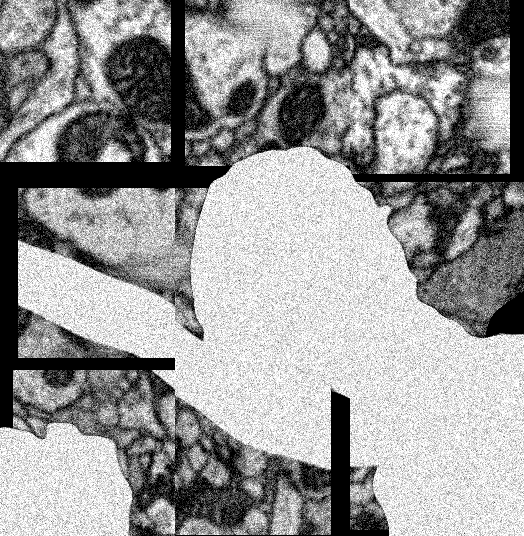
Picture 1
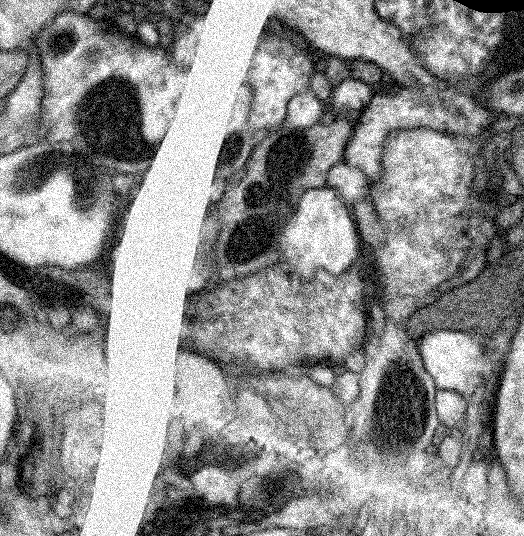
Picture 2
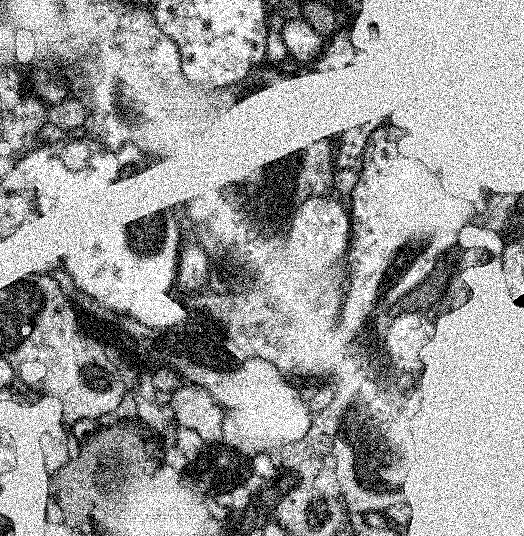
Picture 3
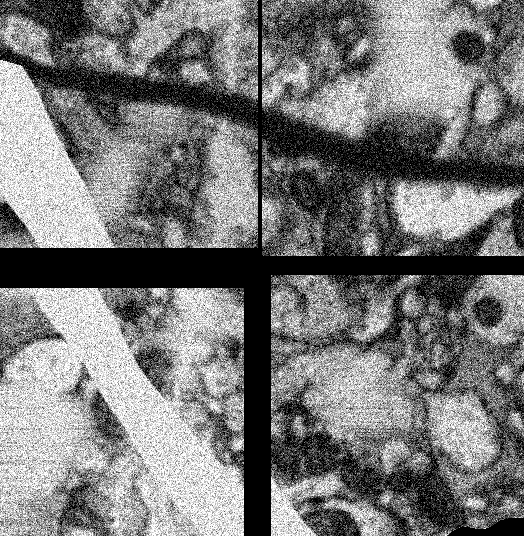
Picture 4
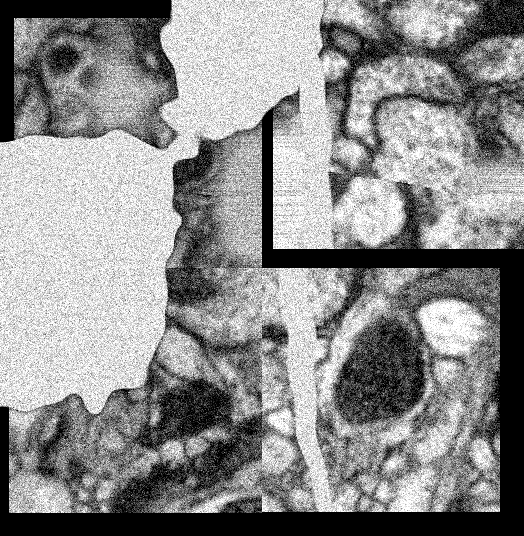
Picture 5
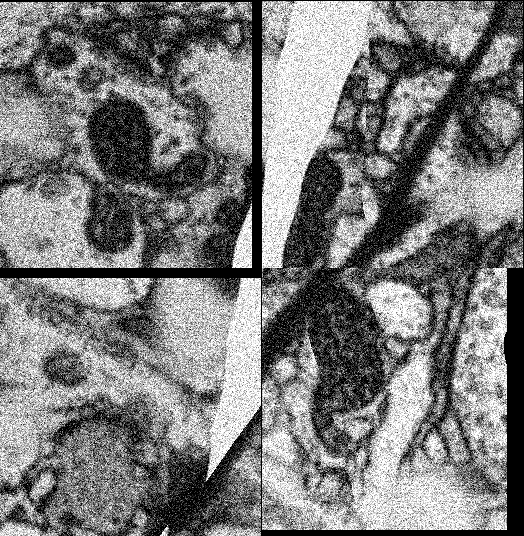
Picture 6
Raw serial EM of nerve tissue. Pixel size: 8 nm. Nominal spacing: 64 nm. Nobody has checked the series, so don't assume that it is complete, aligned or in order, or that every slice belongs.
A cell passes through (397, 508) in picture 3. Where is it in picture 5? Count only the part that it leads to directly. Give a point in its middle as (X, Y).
(395, 436)

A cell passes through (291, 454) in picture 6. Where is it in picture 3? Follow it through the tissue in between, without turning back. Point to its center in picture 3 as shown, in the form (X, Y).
(327, 483)

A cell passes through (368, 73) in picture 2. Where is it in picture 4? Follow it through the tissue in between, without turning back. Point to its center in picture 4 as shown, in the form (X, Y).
(195, 46)

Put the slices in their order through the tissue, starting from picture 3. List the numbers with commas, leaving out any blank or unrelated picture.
3, 6, 5, 2, 1, 4

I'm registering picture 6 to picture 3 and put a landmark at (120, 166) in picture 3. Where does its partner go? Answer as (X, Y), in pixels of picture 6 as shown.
(101, 199)

